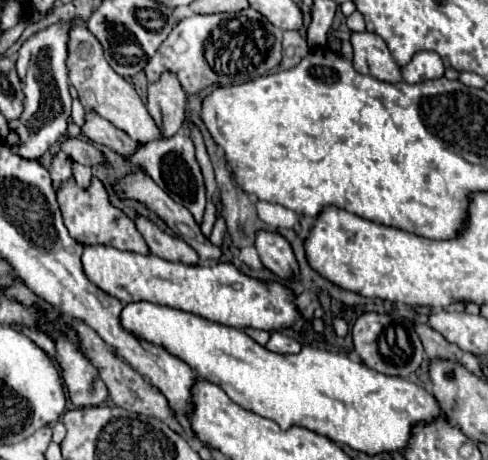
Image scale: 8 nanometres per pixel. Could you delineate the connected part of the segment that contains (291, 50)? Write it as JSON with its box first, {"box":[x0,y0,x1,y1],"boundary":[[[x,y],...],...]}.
{"box":[280,30,308,68],"boundary":[[[286,30],[284,32],[284,42],[282,42],[282,62],[280,62],[280,66],[282,68],[292,68],[306,54],[308,54],[306,40],[296,30]]]}

